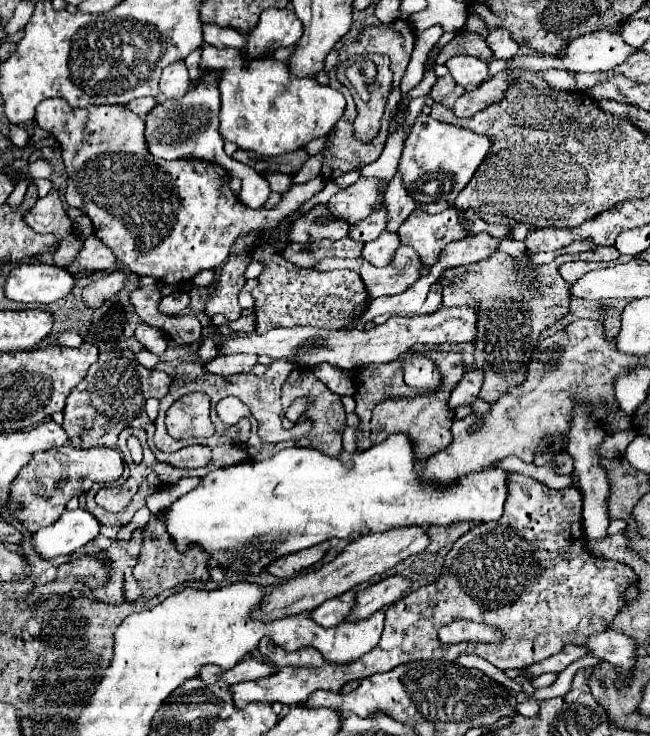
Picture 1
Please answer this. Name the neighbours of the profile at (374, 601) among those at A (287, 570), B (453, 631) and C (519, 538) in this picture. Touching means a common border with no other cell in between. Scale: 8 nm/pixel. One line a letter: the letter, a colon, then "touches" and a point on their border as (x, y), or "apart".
A: apart
B: apart
C: touches (397, 600)

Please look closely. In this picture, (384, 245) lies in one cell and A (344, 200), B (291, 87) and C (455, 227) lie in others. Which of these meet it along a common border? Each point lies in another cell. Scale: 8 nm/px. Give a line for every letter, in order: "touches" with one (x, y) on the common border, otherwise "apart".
A: apart
B: apart
C: touches (399, 237)

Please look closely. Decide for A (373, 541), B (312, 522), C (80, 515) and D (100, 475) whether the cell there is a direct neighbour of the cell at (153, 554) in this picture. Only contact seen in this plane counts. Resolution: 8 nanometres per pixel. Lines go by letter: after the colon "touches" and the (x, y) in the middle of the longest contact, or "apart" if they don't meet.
A: apart
B: touches (189, 548)
C: apart
D: apart

